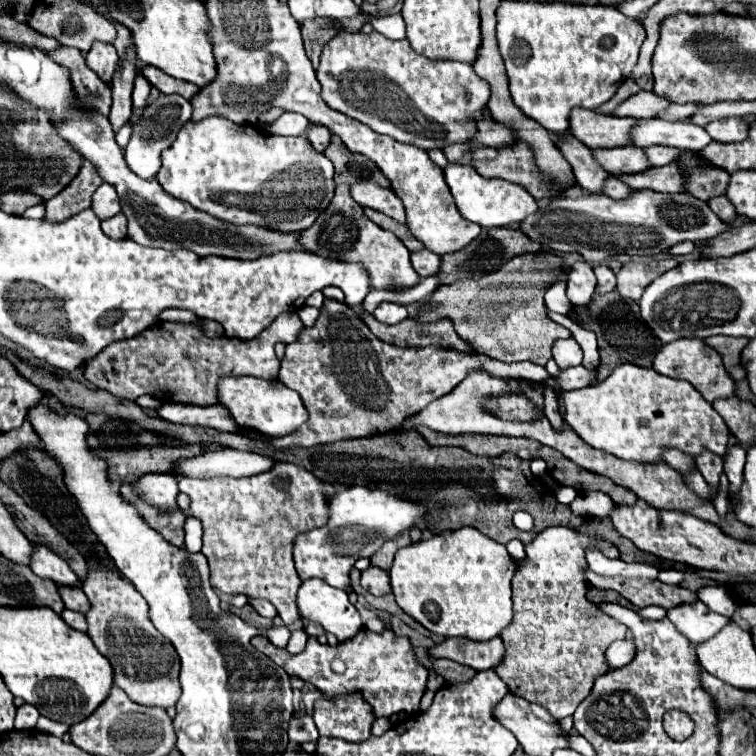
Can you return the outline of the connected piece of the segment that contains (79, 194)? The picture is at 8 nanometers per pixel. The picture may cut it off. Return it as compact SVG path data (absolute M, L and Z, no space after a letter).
M83 161L81 171L73 179L73 183L69 187L65 187L65 191L55 195L53 199L45 201L45 207L47 207L45 219L65 221L65 219L81 213L83 209L89 209L91 197L101 183L103 183L103 179L97 173L97 169L93 167L93 163Z

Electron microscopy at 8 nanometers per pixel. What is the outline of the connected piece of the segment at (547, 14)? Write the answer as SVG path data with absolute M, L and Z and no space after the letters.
M501 1L497 9L497 43L509 77L513 103L525 117L537 121L551 133L563 133L569 129L569 115L573 107L597 109L615 95L619 85L635 67L643 39L645 29L641 23L625 17L615 7Z

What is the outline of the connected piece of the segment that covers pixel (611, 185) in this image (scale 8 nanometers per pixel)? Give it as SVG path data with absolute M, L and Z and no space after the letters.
M609 177L609 179L605 181L605 191L603 191L603 193L609 195L611 199L627 199L627 197L633 193L633 189L627 187L621 179Z

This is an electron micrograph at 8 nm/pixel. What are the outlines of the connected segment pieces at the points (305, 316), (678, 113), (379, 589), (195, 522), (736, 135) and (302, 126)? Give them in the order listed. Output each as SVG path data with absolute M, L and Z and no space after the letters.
M301 307L301 309L297 309L297 315L299 315L299 319L303 321L303 325L311 327L311 325L317 321L319 309L315 309L315 307Z
M687 103L687 105L669 105L667 113L663 115L667 121L687 121L691 119L701 107L699 105L693 105L693 103Z
M369 567L367 571L361 573L361 587L365 591L369 591L371 595L375 595L375 597L387 595L391 591L389 573L387 571L381 571L377 567Z
M189 517L185 523L185 549L191 553L201 551L201 535L203 535L201 521L195 517Z
M719 119L709 123L705 131L709 131L715 141L736 143L749 135L749 125L743 119Z
M283 113L275 123L267 125L267 131L273 135L305 135L311 121L297 113Z

